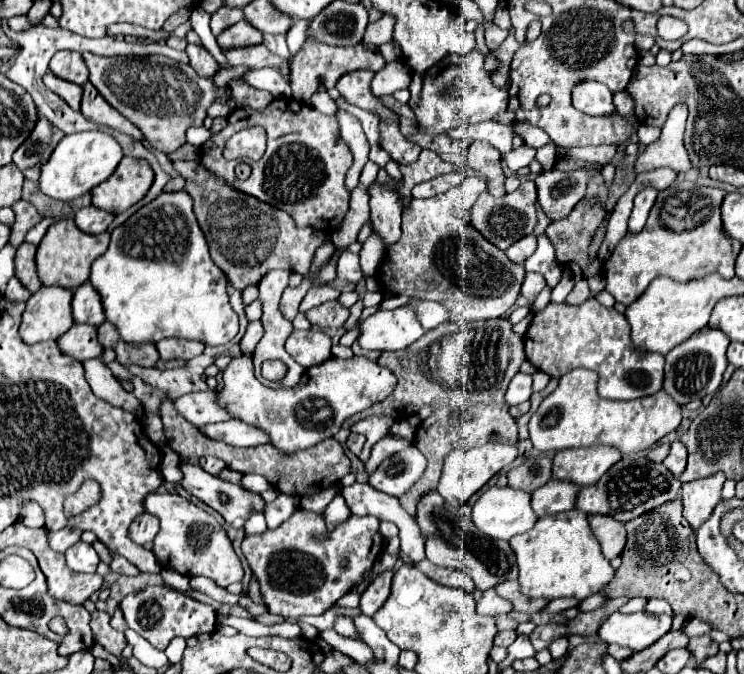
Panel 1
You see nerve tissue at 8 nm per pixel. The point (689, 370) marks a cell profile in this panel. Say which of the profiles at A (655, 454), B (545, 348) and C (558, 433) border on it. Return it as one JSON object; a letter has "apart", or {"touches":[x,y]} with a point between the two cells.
{"A":"apart","B":{"touches":[663,371]},"C":{"touches":[672,397]}}

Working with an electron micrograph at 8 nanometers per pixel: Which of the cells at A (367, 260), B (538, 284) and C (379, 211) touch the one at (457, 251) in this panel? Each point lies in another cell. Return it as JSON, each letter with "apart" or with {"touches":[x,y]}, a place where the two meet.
{"A":{"touches":[379,265]},"B":{"touches":[522,282]},"C":{"touches":[400,236]}}

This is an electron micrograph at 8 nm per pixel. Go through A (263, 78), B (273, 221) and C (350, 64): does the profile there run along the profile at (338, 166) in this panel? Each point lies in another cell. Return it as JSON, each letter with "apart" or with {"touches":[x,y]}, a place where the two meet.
{"A":{"touches":[282,96]},"B":{"touches":[261,200]},"C":{"touches":[298,101]}}

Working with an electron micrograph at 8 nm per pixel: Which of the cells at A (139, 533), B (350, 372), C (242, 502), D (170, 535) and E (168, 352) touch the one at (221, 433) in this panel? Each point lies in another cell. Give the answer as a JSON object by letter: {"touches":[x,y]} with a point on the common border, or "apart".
{"A":"apart","B":{"touches":[256,427]},"C":"apart","D":"apart","E":"apart"}

